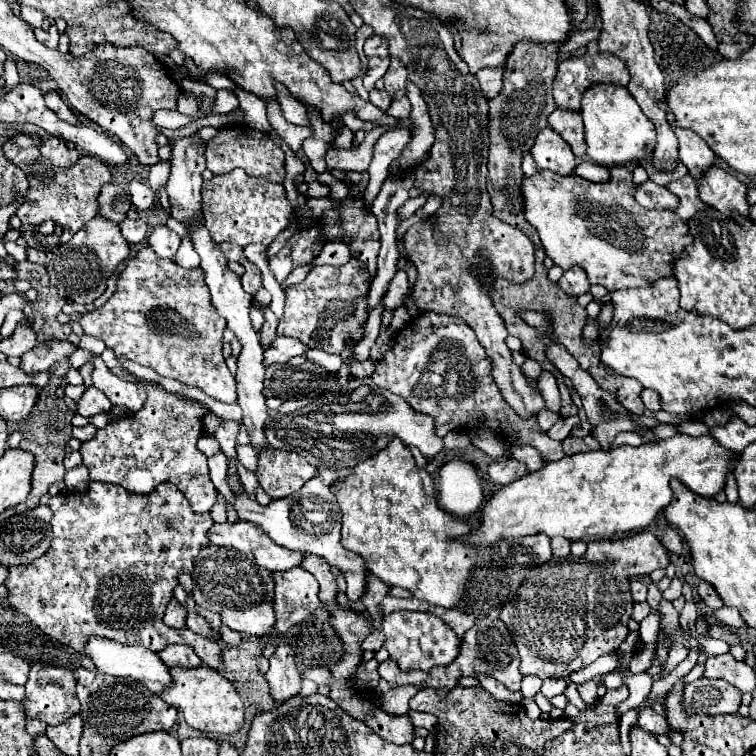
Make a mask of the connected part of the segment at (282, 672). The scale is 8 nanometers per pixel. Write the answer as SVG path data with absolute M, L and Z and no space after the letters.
M283 638L275 650L275 654L269 658L269 670L265 674L269 686L271 686L271 696L281 702L287 700L289 696L295 696L301 688L301 674L295 666L295 656L293 648Z

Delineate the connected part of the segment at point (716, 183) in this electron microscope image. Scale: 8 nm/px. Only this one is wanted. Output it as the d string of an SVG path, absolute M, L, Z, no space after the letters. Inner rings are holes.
M709 168L709 172L705 172L705 180L701 180L699 184L699 196L705 204L713 206L729 218L733 216L733 212L745 218L751 212L747 186L721 168Z

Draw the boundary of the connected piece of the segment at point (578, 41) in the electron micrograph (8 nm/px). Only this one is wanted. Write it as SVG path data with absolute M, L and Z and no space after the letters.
M598 15L595 26L586 31L576 32L570 39L562 43L559 47L559 54L572 52L573 50L586 46L589 42L598 40L602 30L602 20Z

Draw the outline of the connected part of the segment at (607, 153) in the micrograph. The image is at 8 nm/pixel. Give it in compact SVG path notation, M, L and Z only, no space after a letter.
M591 88L585 92L581 102L581 116L585 124L585 142L587 156L607 168L627 166L629 162L645 160L655 148L655 126L641 112L639 104L625 92L625 88Z

